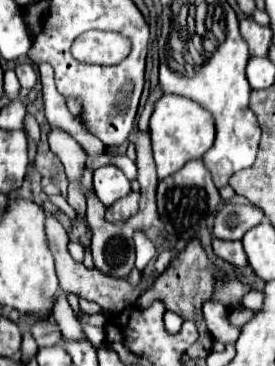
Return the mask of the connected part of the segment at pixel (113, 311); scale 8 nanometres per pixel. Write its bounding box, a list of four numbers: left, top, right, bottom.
[44,211,146,319]

